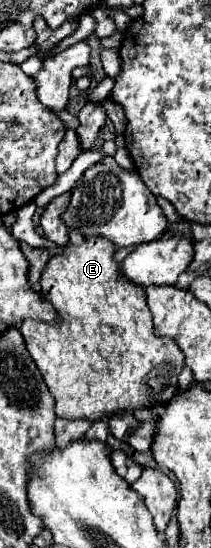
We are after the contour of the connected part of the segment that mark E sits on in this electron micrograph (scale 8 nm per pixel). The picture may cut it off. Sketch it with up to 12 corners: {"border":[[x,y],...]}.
{"border":[[102,237],[48,261],[26,319],[60,419],[164,411],[184,355]]}

